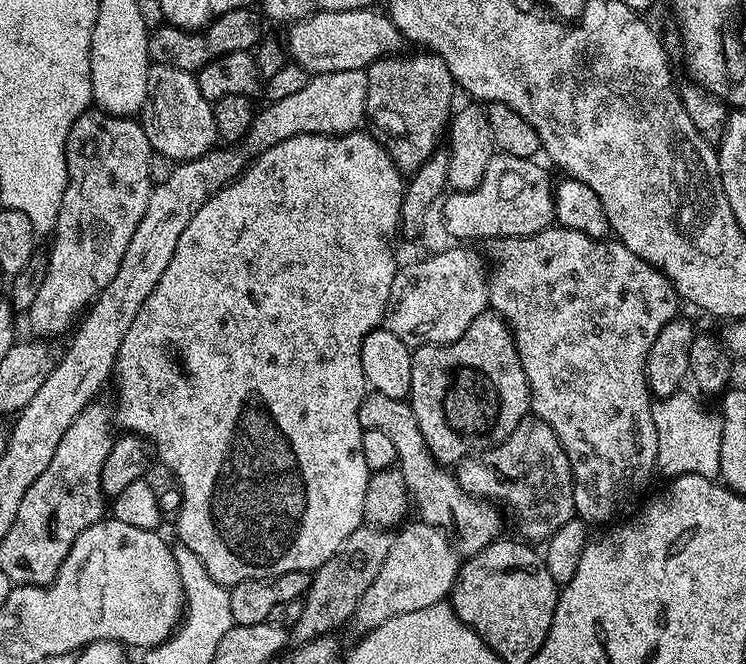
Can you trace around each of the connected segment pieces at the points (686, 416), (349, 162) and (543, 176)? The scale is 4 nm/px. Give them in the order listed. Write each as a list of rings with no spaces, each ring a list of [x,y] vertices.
[[[687,390],[671,393],[653,407],[654,426],[658,430],[658,458],[656,467],[668,478],[704,476],[716,480],[720,475],[720,451],[724,421],[700,409],[697,397]]]
[[[357,130],[357,131],[355,131],[355,132],[348,132],[348,133],[347,133],[347,134],[345,134],[345,135],[344,135],[344,136],[319,136],[319,135],[318,135],[318,134],[298,134],[298,135],[297,135],[297,136],[295,136],[295,137],[294,137],[294,138],[286,138],[286,142],[278,142],[278,146],[270,146],[270,150],[266,150],[266,151],[265,151],[265,152],[262,152],[262,153],[260,153],[260,155],[259,155],[259,156],[257,156],[257,157],[255,157],[255,159],[253,159],[253,160],[252,160],[252,161],[251,161],[251,163],[249,163],[249,165],[248,165],[248,167],[247,167],[247,168],[245,168],[245,169],[244,169],[244,171],[243,171],[243,172],[241,172],[241,173],[240,173],[240,175],[239,175],[239,176],[237,176],[237,177],[236,177],[236,179],[235,179],[235,180],[233,180],[233,181],[232,181],[232,183],[231,183],[231,184],[227,184],[227,186],[226,186],[226,187],[224,187],[224,188],[220,188],[220,189],[218,189],[218,190],[217,190],[217,192],[215,192],[215,194],[213,194],[213,195],[212,195],[212,196],[211,196],[211,198],[209,198],[209,200],[207,200],[207,201],[206,201],[206,203],[205,203],[205,204],[204,204],[204,205],[203,205],[203,206],[202,206],[202,210],[198,210],[198,214],[194,214],[194,218],[190,218],[190,226],[186,226],[186,230],[182,230],[182,238],[178,238],[178,246],[177,246],[177,247],[176,247],[176,249],[175,249],[175,250],[174,250],[174,258],[170,258],[170,266],[166,266],[166,270],[165,270],[165,271],[164,271],[164,273],[163,273],[163,274],[162,274],[162,278],[158,278],[158,286],[154,286],[154,290],[153,290],[153,291],[152,291],[152,293],[151,293],[151,294],[150,294],[150,298],[146,298],[146,302],[142,302],[142,310],[138,310],[138,318],[134,318],[134,322],[130,322],[130,330],[126,330],[126,338],[122,338],[122,346],[121,346],[121,347],[120,347],[120,349],[119,349],[119,350],[118,350],[118,354],[117,354],[117,355],[116,355],[116,366],[115,366],[115,369],[114,369],[114,384],[115,384],[115,380],[116,380],[116,400],[115,400],[115,399],[114,399],[114,420],[115,420],[115,423],[116,423],[116,424],[117,424],[117,425],[119,425],[119,427],[120,427],[120,424],[121,424],[121,426],[122,426],[122,427],[124,427],[124,428],[121,428],[121,429],[123,429],[123,431],[124,431],[124,432],[125,432],[125,433],[128,433],[128,434],[131,434],[131,435],[133,435],[133,436],[142,436],[142,437],[144,437],[144,439],[145,439],[145,440],[147,440],[147,441],[148,441],[148,443],[149,443],[149,444],[151,444],[151,445],[152,445],[152,447],[153,447],[153,449],[154,449],[154,452],[155,452],[155,455],[156,455],[156,456],[157,456],[157,457],[158,457],[158,460],[159,460],[159,463],[162,463],[162,464],[164,464],[164,465],[166,465],[166,466],[167,466],[167,468],[169,468],[169,470],[170,470],[170,471],[171,471],[171,472],[173,472],[173,474],[175,474],[175,475],[176,475],[176,481],[177,481],[177,482],[179,482],[179,483],[180,483],[180,489],[181,489],[181,490],[182,490],[182,498],[183,498],[183,499],[184,499],[184,500],[183,500],[183,501],[182,501],[182,502],[181,502],[181,504],[180,504],[180,510],[179,510],[179,513],[178,513],[178,515],[177,515],[177,516],[176,516],[176,517],[175,517],[175,520],[176,520],[176,519],[177,519],[177,520],[176,520],[176,532],[177,532],[177,534],[178,534],[178,535],[180,535],[180,540],[179,540],[179,543],[180,543],[180,544],[181,544],[181,545],[183,545],[183,547],[185,547],[185,548],[189,548],[189,549],[190,549],[190,550],[194,550],[194,554],[198,554],[198,558],[199,558],[199,559],[200,559],[200,561],[201,561],[201,562],[202,562],[202,566],[206,566],[206,571],[208,571],[208,572],[209,572],[209,574],[210,574],[210,578],[214,578],[214,582],[218,582],[218,583],[219,583],[219,584],[223,584],[223,585],[225,585],[225,586],[231,586],[231,585],[234,585],[234,584],[237,584],[237,583],[238,583],[238,582],[246,582],[246,581],[247,581],[247,580],[268,580],[268,579],[269,579],[269,578],[270,578],[270,577],[271,577],[271,576],[281,576],[281,575],[282,575],[282,574],[290,574],[290,573],[291,573],[291,572],[306,572],[306,573],[309,573],[309,574],[311,574],[311,573],[313,573],[313,572],[315,572],[315,571],[316,571],[316,569],[317,569],[317,568],[321,568],[321,566],[323,566],[323,565],[324,565],[324,564],[325,564],[325,562],[327,562],[327,560],[329,560],[329,558],[330,558],[330,557],[332,557],[332,556],[333,556],[333,555],[334,555],[334,553],[335,553],[335,552],[337,552],[337,551],[338,551],[338,549],[339,549],[339,548],[341,548],[341,547],[342,547],[342,546],[343,546],[343,544],[345,544],[345,542],[347,542],[347,540],[348,540],[348,539],[349,539],[349,538],[350,538],[350,534],[354,534],[354,530],[358,530],[358,529],[359,529],[359,528],[361,528],[361,526],[362,526],[362,525],[363,525],[363,524],[364,524],[364,503],[365,503],[365,502],[366,502],[366,482],[367,482],[367,481],[368,481],[368,478],[369,478],[369,475],[370,475],[370,473],[369,473],[369,471],[368,471],[368,467],[367,467],[367,466],[366,466],[366,457],[364,457],[364,456],[363,456],[363,454],[362,454],[362,434],[363,434],[363,433],[364,433],[364,430],[365,430],[365,428],[364,428],[364,427],[363,427],[363,426],[361,426],[361,424],[360,424],[360,423],[359,423],[359,422],[358,422],[358,406],[362,406],[362,398],[363,398],[363,397],[364,397],[364,394],[365,394],[365,391],[366,391],[366,385],[365,385],[365,383],[364,383],[364,375],[363,375],[363,374],[362,374],[362,342],[363,342],[363,341],[364,341],[364,339],[365,339],[365,338],[366,338],[366,334],[370,334],[370,333],[371,333],[371,332],[372,332],[372,331],[373,331],[373,330],[374,330],[374,329],[375,329],[375,328],[378,328],[378,327],[381,327],[381,325],[383,325],[383,324],[384,324],[384,312],[385,312],[385,311],[386,311],[386,310],[387,310],[387,308],[388,308],[388,299],[389,299],[389,298],[390,298],[390,286],[394,286],[394,278],[395,278],[395,277],[396,277],[396,270],[397,270],[397,267],[398,267],[398,261],[396,261],[396,252],[395,252],[395,250],[394,250],[394,249],[392,249],[392,243],[394,243],[394,242],[395,242],[395,240],[396,240],[396,232],[397,232],[397,236],[398,236],[398,229],[399,229],[399,228],[400,228],[400,227],[401,227],[401,222],[400,222],[400,211],[401,211],[401,210],[402,210],[402,202],[403,202],[403,201],[404,201],[404,190],[405,190],[405,187],[406,187],[406,180],[405,180],[405,177],[404,177],[404,176],[403,176],[403,175],[402,175],[402,173],[401,173],[401,171],[400,171],[400,169],[399,169],[399,168],[397,168],[397,167],[396,167],[396,163],[394,163],[394,162],[393,162],[393,161],[392,161],[392,159],[391,159],[391,158],[390,158],[390,154],[386,154],[386,150],[385,150],[385,149],[384,149],[384,147],[383,147],[383,146],[382,146],[382,145],[381,145],[381,144],[379,144],[379,142],[378,142],[378,141],[376,141],[376,139],[375,139],[375,138],[373,138],[373,136],[371,136],[371,134],[369,134],[369,133],[368,133],[368,132],[367,132],[367,131],[364,131],[364,130]]]
[[[494,154],[490,158],[490,166],[486,166],[486,174],[482,174],[482,182],[474,190],[452,192],[443,201],[444,228],[456,242],[472,242],[468,240],[488,240],[495,242],[501,238],[527,238],[535,232],[549,227],[556,219],[554,210],[554,180],[535,159],[514,158],[503,154]]]

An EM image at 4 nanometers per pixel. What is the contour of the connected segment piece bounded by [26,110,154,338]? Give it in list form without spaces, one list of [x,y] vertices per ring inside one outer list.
[[[89,110],[74,122],[66,138],[68,181],[62,194],[62,206],[58,210],[58,222],[50,236],[52,253],[44,268],[42,286],[38,286],[38,298],[34,298],[34,306],[30,306],[26,313],[28,324],[36,331],[33,333],[37,337],[52,338],[48,336],[60,336],[68,327],[71,329],[81,313],[108,285],[110,278],[118,274],[118,266],[122,266],[122,254],[126,254],[130,237],[134,235],[134,230],[138,230],[138,222],[142,222],[142,214],[146,214],[146,206],[150,202],[154,187],[150,178],[152,155],[152,147],[139,119]]]

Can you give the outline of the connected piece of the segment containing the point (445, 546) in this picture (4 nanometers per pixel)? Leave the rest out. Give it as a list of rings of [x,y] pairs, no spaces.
[[[423,522],[415,523],[405,523],[395,533],[386,562],[382,562],[382,570],[378,570],[378,578],[370,582],[370,590],[366,590],[362,602],[358,602],[350,624],[360,634],[372,632],[382,626],[382,622],[398,618],[398,614],[426,610],[426,606],[441,603],[451,593],[458,571],[458,553],[451,539],[441,529]]]

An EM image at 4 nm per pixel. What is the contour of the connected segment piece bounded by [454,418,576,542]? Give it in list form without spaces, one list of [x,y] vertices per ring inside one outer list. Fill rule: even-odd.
[[[526,418],[501,444],[493,444],[491,448],[461,460],[455,465],[454,475],[468,496],[497,505],[509,504],[516,511],[516,524],[521,532],[519,535],[529,536],[524,537],[529,541],[547,542],[559,528],[566,526],[566,522],[576,516],[570,460],[554,432],[541,420]]]

